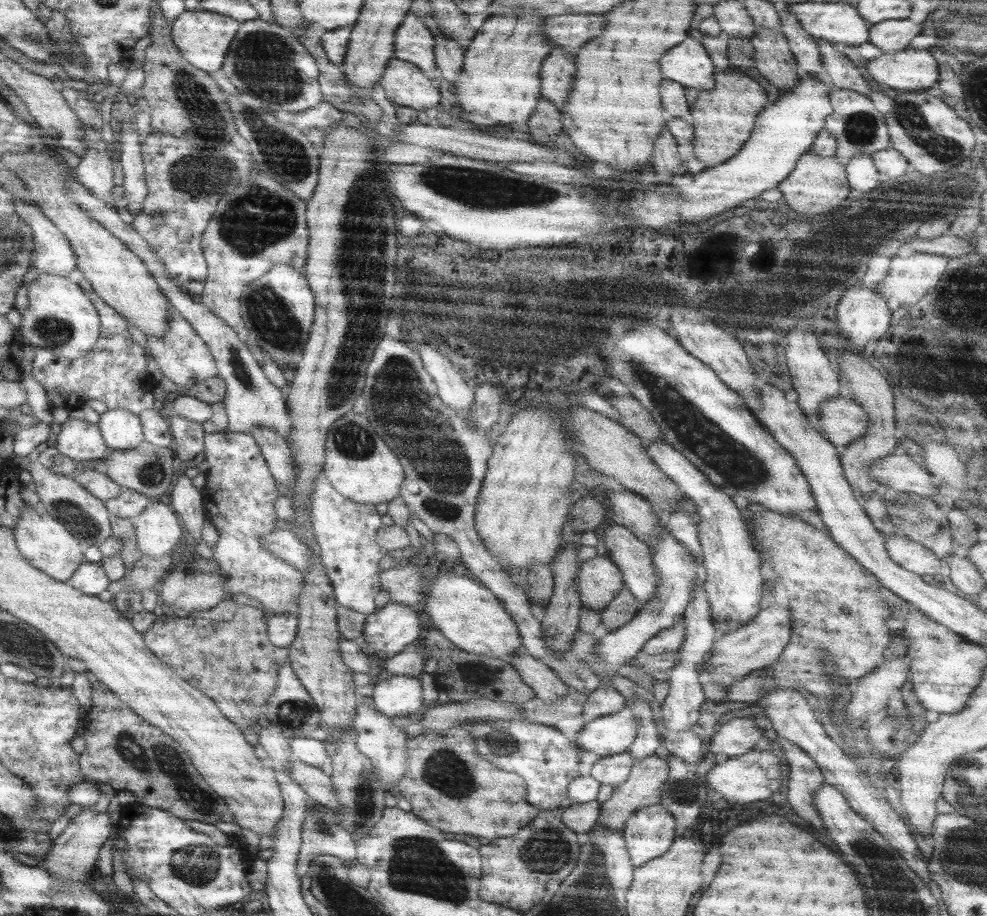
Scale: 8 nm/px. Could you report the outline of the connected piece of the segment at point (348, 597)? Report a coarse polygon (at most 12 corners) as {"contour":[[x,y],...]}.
{"contour":[[321,471],[309,522],[336,604],[369,615],[381,591],[374,505]]}

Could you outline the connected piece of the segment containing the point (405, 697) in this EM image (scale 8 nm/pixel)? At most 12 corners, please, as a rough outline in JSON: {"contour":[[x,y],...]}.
{"contour":[[386,677],[371,692],[391,720],[423,708],[422,682]]}

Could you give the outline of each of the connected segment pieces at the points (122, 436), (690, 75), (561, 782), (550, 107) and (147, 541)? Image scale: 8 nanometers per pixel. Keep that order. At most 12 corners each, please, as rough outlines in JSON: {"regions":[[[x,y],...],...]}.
{"regions":[[[106,410],[97,426],[108,451],[144,439],[139,416]],[[695,33],[660,58],[664,79],[700,92],[715,66]],[[464,722],[476,752],[516,773],[527,801],[555,810],[581,748],[559,727]],[[540,98],[527,120],[534,143],[550,145],[563,130],[560,108]],[[153,500],[132,522],[142,558],[179,549],[182,523]]]}

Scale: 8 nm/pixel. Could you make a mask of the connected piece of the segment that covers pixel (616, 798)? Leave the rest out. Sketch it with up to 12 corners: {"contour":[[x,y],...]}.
{"contour":[[667,760],[633,761],[601,803],[598,823],[621,831],[639,808],[660,802]]}

